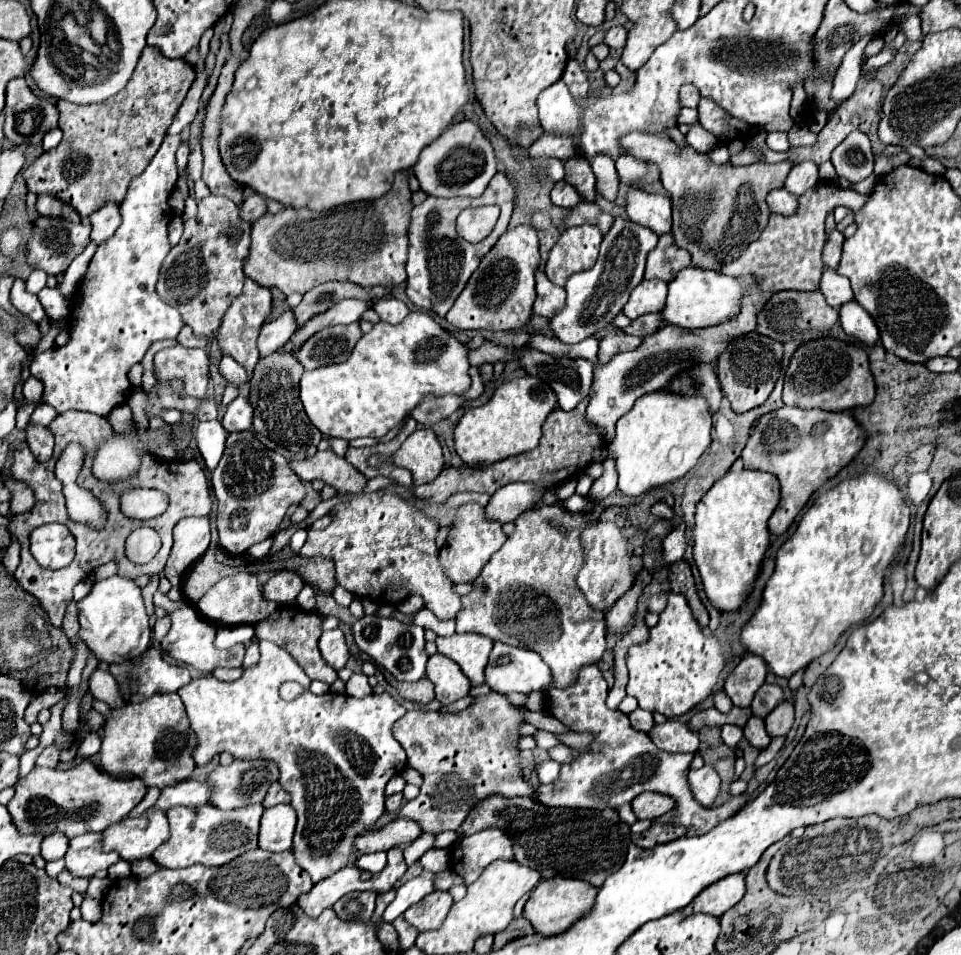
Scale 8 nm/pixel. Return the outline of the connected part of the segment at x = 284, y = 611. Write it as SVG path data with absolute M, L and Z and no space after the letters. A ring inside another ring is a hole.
M281 605L275 609L275 613L271 613L269 617L265 617L263 621L255 623L255 637L257 639L267 639L273 641L275 645L279 645L281 649L287 649L289 655L295 657L295 661L299 661L299 665L305 669L305 673L311 679L323 681L327 685L331 685L337 679L337 671L331 669L317 647L317 641L321 637L321 617L315 615L313 611L305 611L299 605Z

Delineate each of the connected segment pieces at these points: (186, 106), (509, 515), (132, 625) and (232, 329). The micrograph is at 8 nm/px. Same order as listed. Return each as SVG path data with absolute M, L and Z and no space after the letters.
M203 65L203 69L199 71L197 79L193 81L193 85L191 85L191 89L189 89L183 105L179 107L179 113L175 115L175 121L173 121L171 127L167 129L169 135L179 135L179 133L181 133L185 127L189 127L189 123L195 119L195 115L197 115L197 111L199 111L199 97L201 97L201 93L203 93L205 83L207 83L207 73L205 73L205 65Z
M509 483L491 495L491 501L485 505L485 519L499 523L515 521L517 513L531 509L541 497L543 491L537 491L531 483Z
M109 577L93 585L87 597L77 603L79 609L79 639L97 655L99 661L123 663L127 659L139 657L149 647L149 617L145 613L141 589L135 581L123 577Z
M247 279L243 293L239 299L235 299L235 305L231 305L231 311L225 313L223 317L223 325L217 333L217 343L223 355L231 355L235 361L239 361L241 365L247 365L247 371L253 373L257 361L259 361L259 349L257 349L257 337L259 331L263 327L263 323L267 321L267 317L271 315L271 291L257 285L255 281Z

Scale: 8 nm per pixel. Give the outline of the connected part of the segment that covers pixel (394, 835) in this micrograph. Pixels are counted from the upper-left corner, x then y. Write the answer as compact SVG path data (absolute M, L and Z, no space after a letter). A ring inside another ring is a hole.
M395 819L389 825L381 829L371 829L361 833L355 843L353 843L353 853L355 857L361 857L365 853L375 853L375 851L389 851L401 843L413 843L423 831L415 821L407 819Z

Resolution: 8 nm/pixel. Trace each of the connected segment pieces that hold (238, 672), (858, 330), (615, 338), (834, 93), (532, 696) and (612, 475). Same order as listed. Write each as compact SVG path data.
M217 667L211 675L217 677L219 681L235 681L235 679L239 679L243 675L243 667L237 667L237 669L233 669L233 667Z
M847 301L839 309L839 323L845 329L845 333L865 345L873 345L879 339L879 331L871 315L855 301Z
M611 333L611 335L603 337L601 347L599 347L601 365L611 361L611 357L617 353L633 351L635 347L639 347L639 343L641 343L641 337L633 337L633 335L625 335L625 333Z
M867 35L863 37L863 41L855 43L855 47L843 57L839 69L837 69L837 75L835 75L835 81L833 81L833 89L831 89L831 97L835 97L835 101L845 101L857 87L859 79L861 79L861 55L863 55L863 49L865 45L869 43L873 35Z
M533 691L527 695L527 701L525 701L525 707L529 711L539 711L543 709L543 691Z
M605 459L605 461L603 461L603 467L605 467L603 477L595 479L593 487L591 487L589 493L587 493L587 499L593 501L593 503L601 501L603 497L611 495L611 493L617 489L617 473L615 473L615 463L613 463L613 459Z

